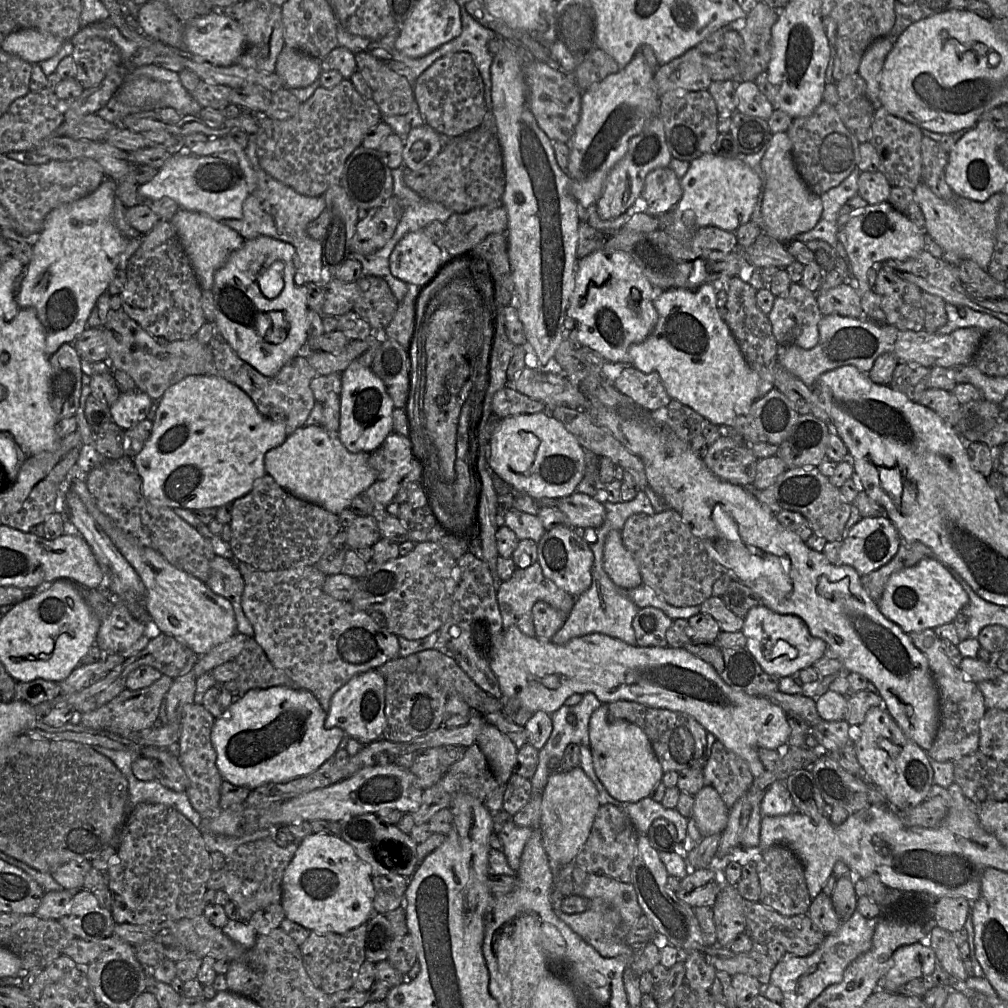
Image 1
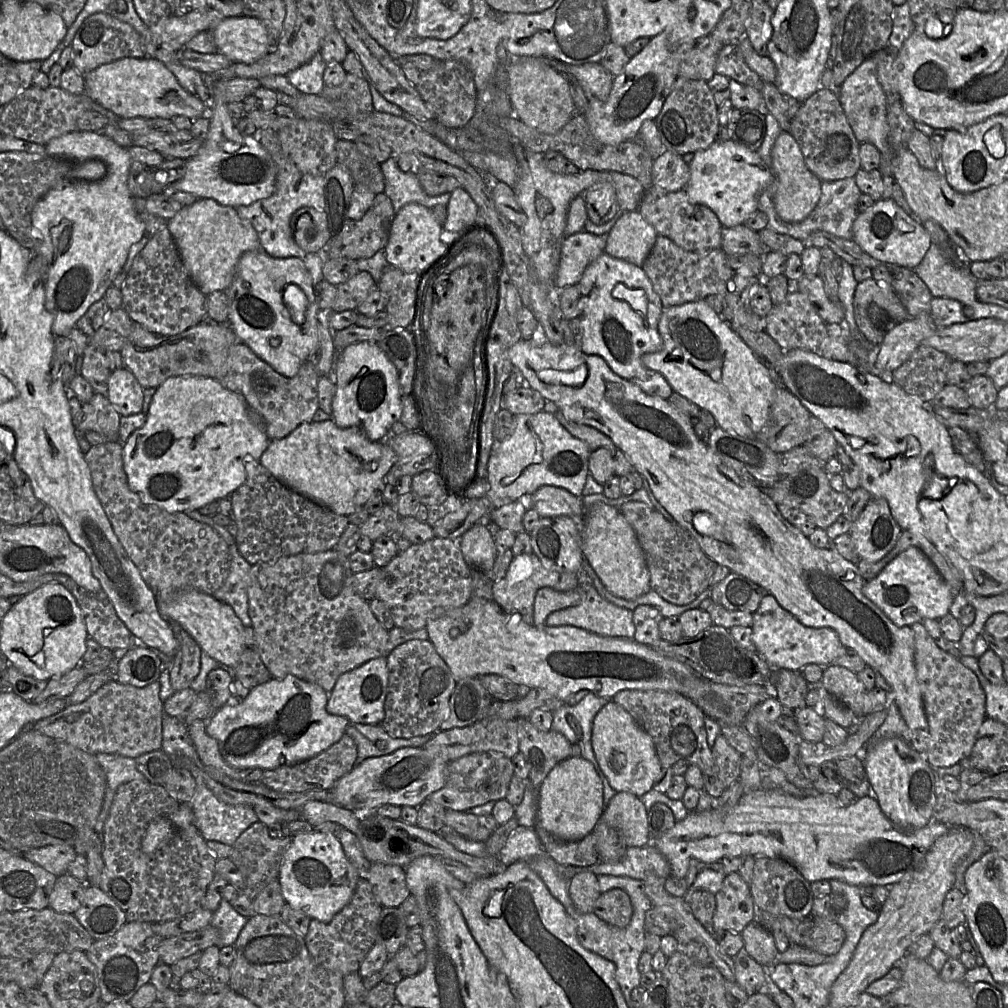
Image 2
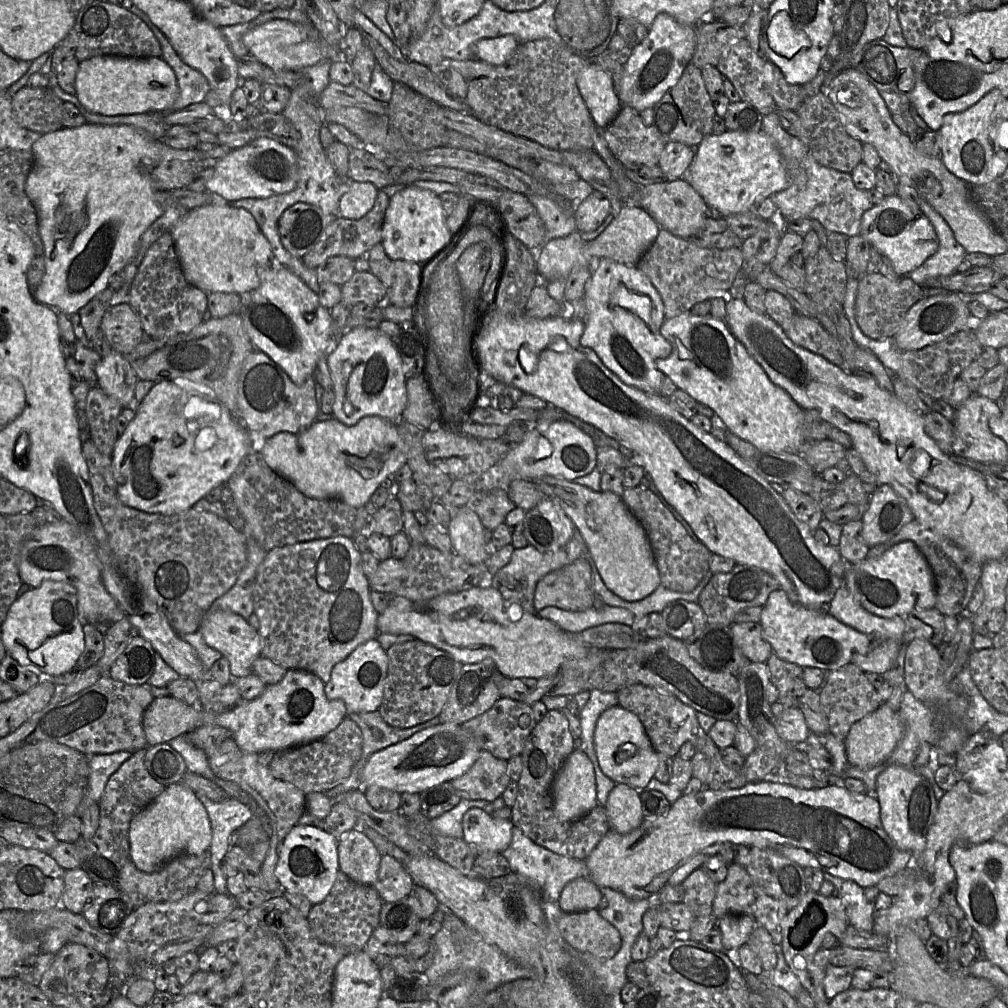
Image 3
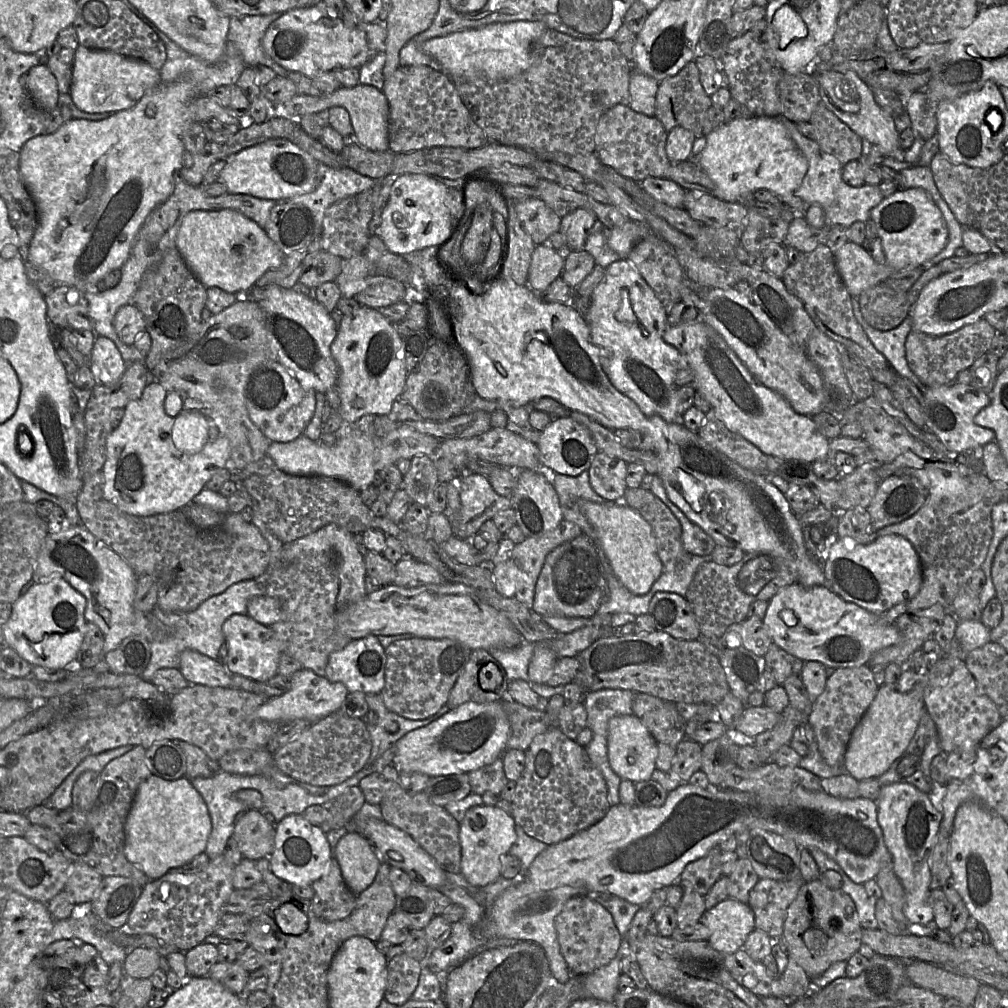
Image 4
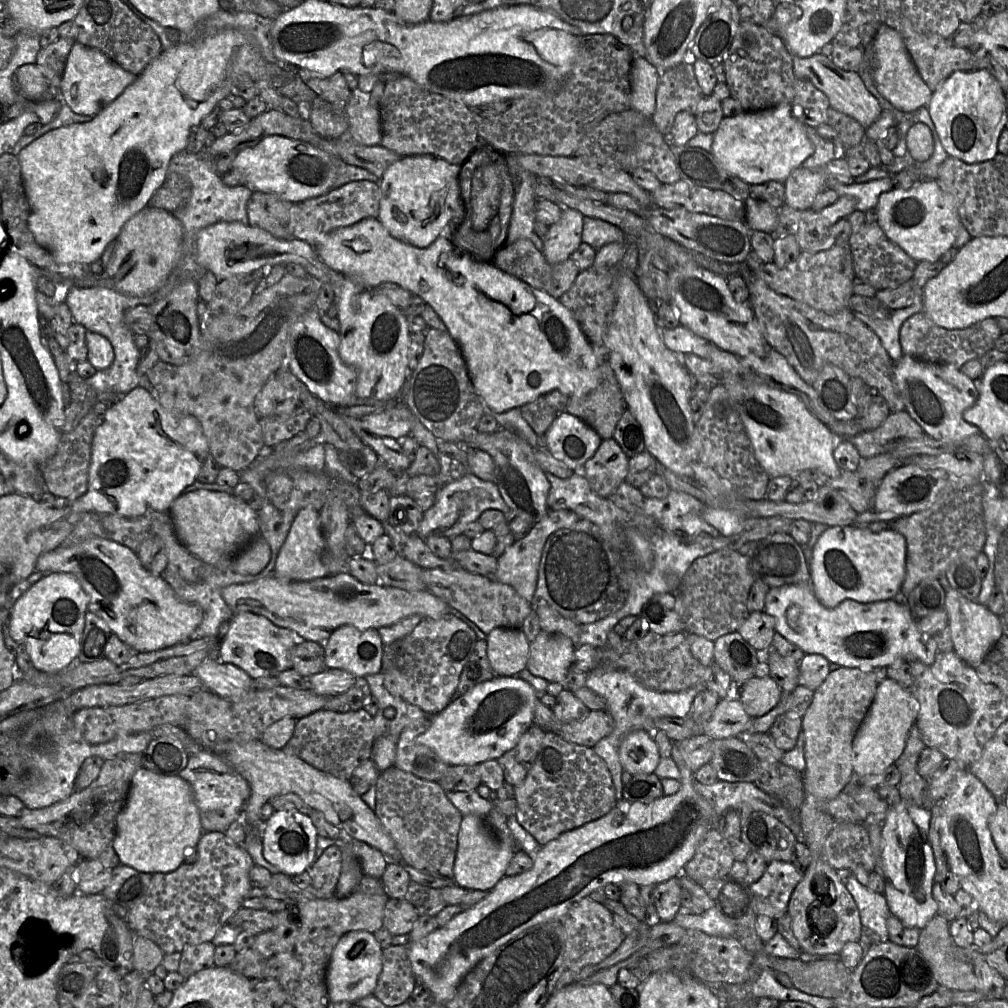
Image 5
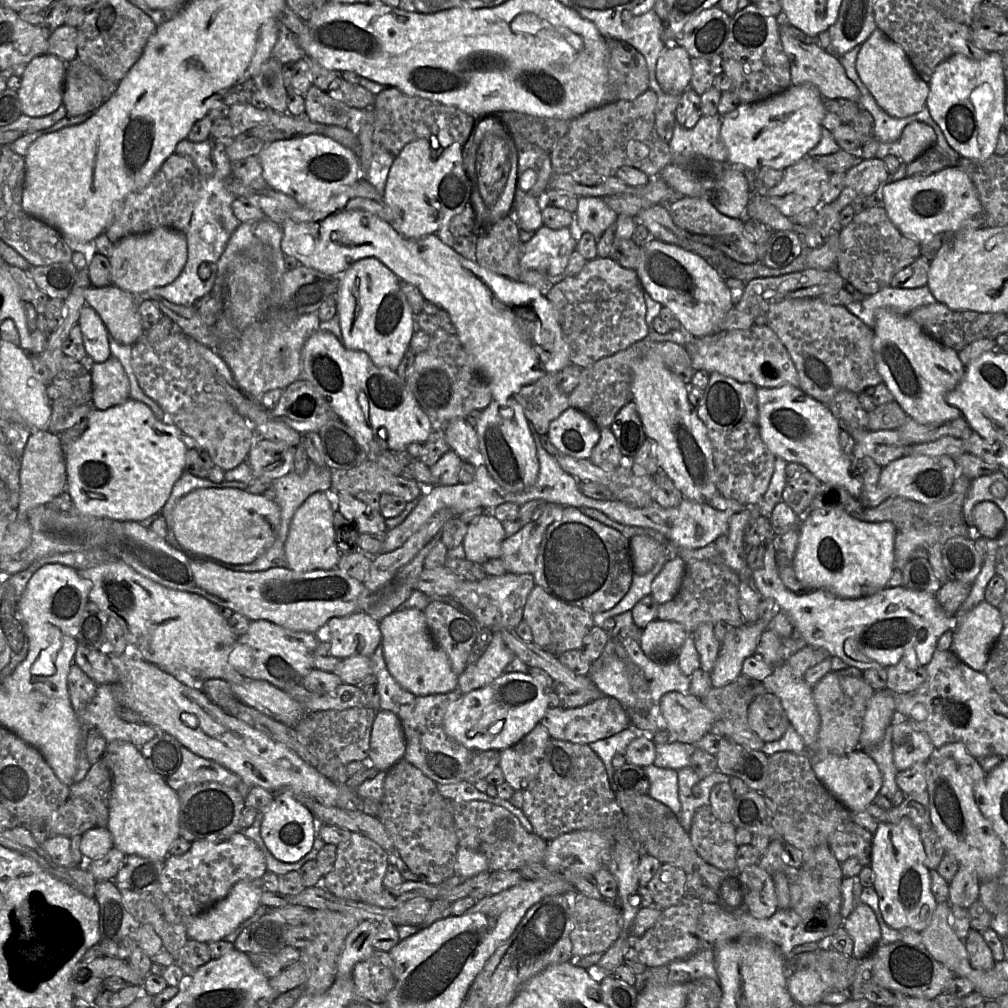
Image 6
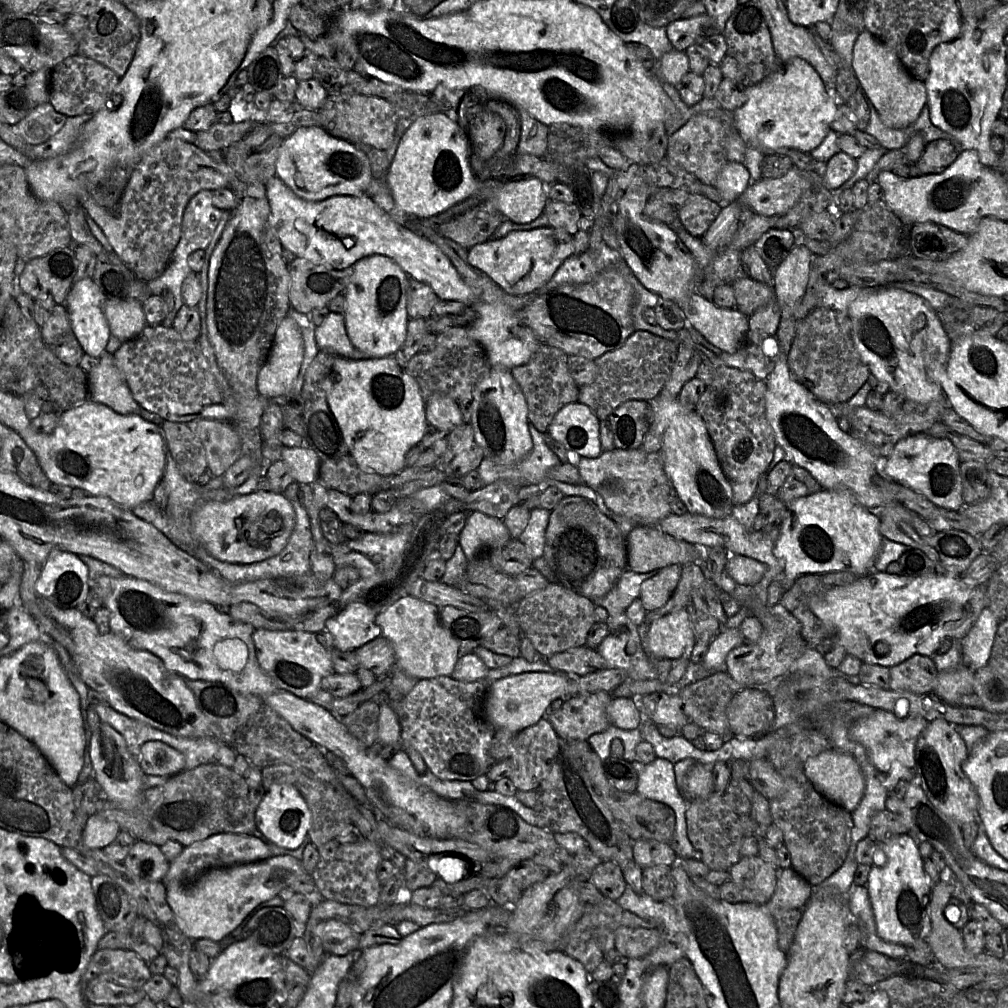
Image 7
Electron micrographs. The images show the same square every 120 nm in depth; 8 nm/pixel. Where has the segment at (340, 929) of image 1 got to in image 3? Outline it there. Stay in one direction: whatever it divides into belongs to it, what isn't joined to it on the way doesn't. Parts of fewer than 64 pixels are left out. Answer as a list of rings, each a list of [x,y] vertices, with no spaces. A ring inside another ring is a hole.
[[[297,824],[283,841],[275,872],[283,891],[304,895],[315,905],[326,899],[339,870],[338,839],[324,829]]]

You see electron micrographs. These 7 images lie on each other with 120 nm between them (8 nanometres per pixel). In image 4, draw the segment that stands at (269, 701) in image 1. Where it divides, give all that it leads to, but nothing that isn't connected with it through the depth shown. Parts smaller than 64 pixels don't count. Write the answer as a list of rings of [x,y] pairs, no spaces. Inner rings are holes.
[[[303,668],[290,677],[289,689],[279,696],[268,699],[256,710],[255,717],[268,721],[293,722],[305,720],[315,722],[336,713],[348,693],[343,683],[330,682],[326,677]]]

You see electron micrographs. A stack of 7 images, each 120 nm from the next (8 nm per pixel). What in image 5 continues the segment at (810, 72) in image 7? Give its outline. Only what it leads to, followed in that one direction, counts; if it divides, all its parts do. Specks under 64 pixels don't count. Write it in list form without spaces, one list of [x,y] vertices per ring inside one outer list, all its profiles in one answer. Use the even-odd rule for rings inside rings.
[[[792,103],[772,108],[742,111],[735,117],[723,117],[714,133],[712,155],[731,174],[749,185],[776,180],[782,183],[814,152],[804,125],[793,113]]]

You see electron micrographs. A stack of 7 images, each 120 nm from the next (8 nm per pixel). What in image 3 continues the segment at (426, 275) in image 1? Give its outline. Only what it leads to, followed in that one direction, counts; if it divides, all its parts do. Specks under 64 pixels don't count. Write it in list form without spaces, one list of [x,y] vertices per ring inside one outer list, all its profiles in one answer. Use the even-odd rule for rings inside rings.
[[[408,186],[397,192],[390,197],[382,228],[382,244],[387,256],[425,265],[450,238],[446,218],[439,196],[432,191]]]

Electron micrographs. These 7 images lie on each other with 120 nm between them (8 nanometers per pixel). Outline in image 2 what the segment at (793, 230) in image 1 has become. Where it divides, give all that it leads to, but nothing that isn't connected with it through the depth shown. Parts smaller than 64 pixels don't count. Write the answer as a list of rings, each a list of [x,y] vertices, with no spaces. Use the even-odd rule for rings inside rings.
[[[782,131],[777,137],[770,168],[775,179],[774,203],[778,216],[788,223],[803,221],[819,202],[822,181],[807,168],[798,143],[789,132]]]

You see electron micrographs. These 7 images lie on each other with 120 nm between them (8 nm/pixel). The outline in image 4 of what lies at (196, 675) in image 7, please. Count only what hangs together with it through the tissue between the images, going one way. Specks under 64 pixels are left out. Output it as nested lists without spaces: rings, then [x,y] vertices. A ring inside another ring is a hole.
[[[82,524],[48,533],[41,546],[33,579],[37,582],[57,576],[63,577],[85,596],[85,619],[96,624],[102,631],[104,656],[129,636],[142,635],[150,640],[156,635],[156,625],[151,615],[143,614],[134,607],[137,574],[119,554]]]

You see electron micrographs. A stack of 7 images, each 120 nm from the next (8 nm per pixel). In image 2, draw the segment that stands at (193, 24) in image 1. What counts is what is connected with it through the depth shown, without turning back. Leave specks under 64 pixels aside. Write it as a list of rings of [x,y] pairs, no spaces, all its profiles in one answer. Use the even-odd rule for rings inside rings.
[[[229,17],[211,32],[218,52],[234,63],[254,63],[272,49],[267,28],[258,17]]]

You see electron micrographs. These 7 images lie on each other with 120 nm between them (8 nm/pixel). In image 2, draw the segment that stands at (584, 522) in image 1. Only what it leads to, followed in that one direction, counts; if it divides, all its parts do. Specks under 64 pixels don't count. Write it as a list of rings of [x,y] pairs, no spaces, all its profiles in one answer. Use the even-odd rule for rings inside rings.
[[[544,485],[530,495],[531,507],[541,517],[569,516],[582,520],[586,507],[582,497],[555,486]]]

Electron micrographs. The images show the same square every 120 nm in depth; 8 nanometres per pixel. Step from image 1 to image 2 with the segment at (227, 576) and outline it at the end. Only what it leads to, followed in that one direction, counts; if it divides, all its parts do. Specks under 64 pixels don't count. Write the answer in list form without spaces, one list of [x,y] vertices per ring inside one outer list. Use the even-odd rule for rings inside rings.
[[[236,543],[229,546],[230,572],[224,584],[213,593],[221,602],[229,604],[245,628],[252,625],[249,616],[248,584],[252,565],[239,553]]]

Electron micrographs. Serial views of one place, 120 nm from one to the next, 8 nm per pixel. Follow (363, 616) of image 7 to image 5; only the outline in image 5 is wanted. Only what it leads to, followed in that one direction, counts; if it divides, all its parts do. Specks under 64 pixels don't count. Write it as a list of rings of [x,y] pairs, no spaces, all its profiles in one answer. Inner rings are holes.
[[[352,625],[337,628],[325,644],[325,664],[328,669],[341,669],[356,678],[381,672],[384,645],[378,629],[359,630]]]

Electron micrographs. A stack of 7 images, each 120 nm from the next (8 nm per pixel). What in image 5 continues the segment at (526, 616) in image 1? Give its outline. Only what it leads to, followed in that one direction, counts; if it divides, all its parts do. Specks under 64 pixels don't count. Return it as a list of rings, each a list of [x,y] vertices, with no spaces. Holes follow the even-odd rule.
[[[550,509],[539,522],[532,526],[526,536],[515,540],[514,544],[509,546],[503,555],[497,559],[494,578],[503,584],[510,585],[521,597],[532,603],[537,587],[539,565],[547,539],[557,530],[568,528],[579,519],[580,517],[571,510]]]

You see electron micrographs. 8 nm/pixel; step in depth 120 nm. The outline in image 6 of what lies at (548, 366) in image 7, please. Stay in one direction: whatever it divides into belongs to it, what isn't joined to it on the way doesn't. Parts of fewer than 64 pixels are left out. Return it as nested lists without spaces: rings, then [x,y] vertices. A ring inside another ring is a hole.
[[[548,374],[523,386],[513,397],[522,406],[527,420],[535,427],[539,435],[548,434],[550,423],[570,407],[569,395],[560,389],[556,374]]]

